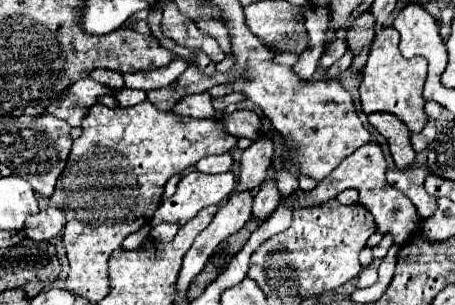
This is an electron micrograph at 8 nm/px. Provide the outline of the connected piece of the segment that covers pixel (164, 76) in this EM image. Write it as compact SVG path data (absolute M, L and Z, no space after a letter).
M180 57L172 59L166 67L158 69L144 69L144 71L134 71L134 73L124 73L124 87L130 89L140 89L140 91L152 91L160 87L172 85L188 67L188 63Z

